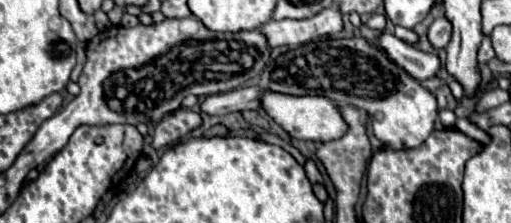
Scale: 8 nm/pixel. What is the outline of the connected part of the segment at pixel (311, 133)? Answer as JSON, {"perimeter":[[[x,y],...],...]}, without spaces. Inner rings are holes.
{"perimeter":[[[265,91],[261,95],[261,101],[263,101],[263,109],[295,139],[309,139],[315,143],[325,143],[325,141],[343,137],[345,131],[349,129],[337,105],[325,97],[293,97],[293,95]]]}

